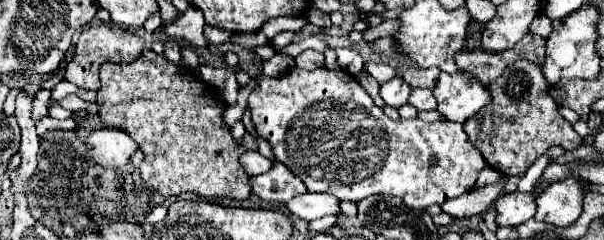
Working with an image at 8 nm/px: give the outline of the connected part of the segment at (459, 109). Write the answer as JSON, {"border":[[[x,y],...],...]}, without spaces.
{"border":[[[468,71],[456,75],[440,73],[440,79],[434,87],[434,97],[438,99],[438,111],[456,123],[466,123],[466,119],[486,107],[492,97],[488,85],[480,83]]]}

